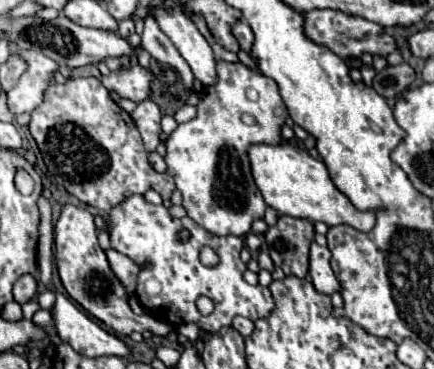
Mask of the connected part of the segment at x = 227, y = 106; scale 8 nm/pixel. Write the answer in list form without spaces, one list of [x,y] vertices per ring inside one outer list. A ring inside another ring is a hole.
[[[217,60],[217,82],[205,86],[203,98],[197,104],[197,116],[185,124],[179,124],[167,138],[167,172],[173,176],[175,186],[183,194],[183,208],[205,230],[217,236],[245,236],[251,232],[251,224],[265,216],[267,204],[253,180],[249,146],[253,144],[279,144],[281,126],[285,124],[287,108],[277,92],[277,84],[267,76],[247,68],[243,62]]]

